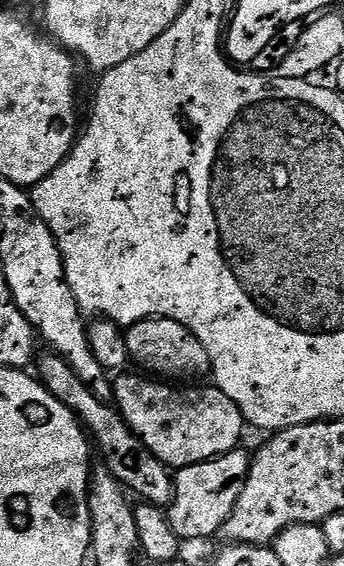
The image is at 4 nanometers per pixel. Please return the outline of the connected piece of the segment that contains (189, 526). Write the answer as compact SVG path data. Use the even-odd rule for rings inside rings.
M237 448L220 458L211 458L209 462L199 462L193 466L182 466L175 471L176 498L167 507L166 513L181 540L212 538L215 534L217 537L223 531L244 487L249 461L249 451Z

